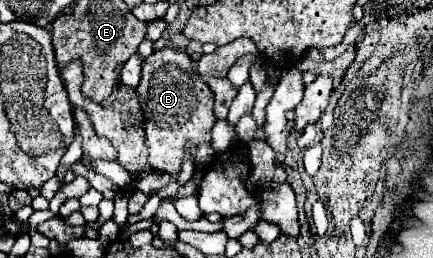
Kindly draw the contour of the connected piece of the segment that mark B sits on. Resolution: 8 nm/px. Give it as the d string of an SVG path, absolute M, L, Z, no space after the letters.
M161 49L153 51L145 61L143 61L143 73L141 81L135 89L135 95L139 97L139 105L143 111L143 121L145 121L145 145L149 149L149 167L157 173L169 173L177 175L181 171L181 157L185 151L185 143L191 141L193 145L211 141L211 129L215 125L215 115L213 115L213 101L211 101L211 91L207 89L207 83L199 73L195 73L193 61L189 59L187 53L175 51L175 49Z

